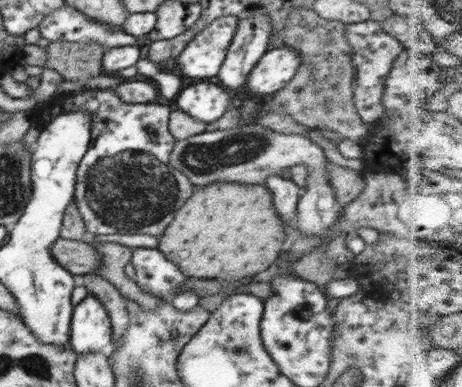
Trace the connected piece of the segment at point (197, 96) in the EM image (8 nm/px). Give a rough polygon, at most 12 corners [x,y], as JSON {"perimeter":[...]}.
{"perimeter":[[214,83],[182,89],[176,106],[209,127],[228,112],[230,95]]}

